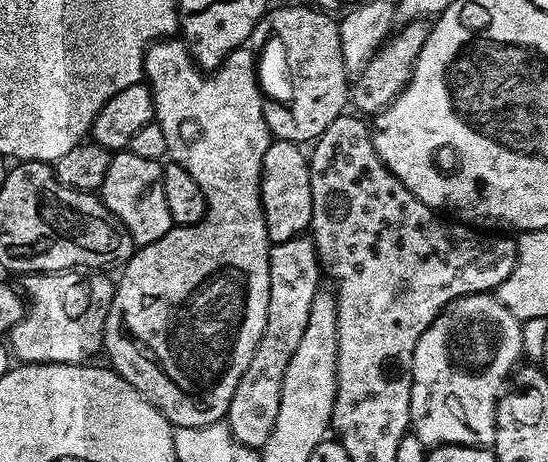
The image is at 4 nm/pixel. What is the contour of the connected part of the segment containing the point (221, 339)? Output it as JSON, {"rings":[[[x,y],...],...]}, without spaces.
{"rings":[[[162,38],[160,40],[154,40],[149,45],[149,49],[145,51],[145,74],[143,77],[144,83],[149,85],[151,94],[153,95],[153,111],[155,113],[155,122],[159,126],[159,130],[163,130],[167,141],[167,156],[170,161],[179,166],[183,166],[183,170],[187,170],[187,174],[191,174],[191,178],[195,178],[195,182],[199,182],[199,190],[203,190],[203,198],[205,199],[205,217],[201,219],[197,224],[191,226],[174,226],[169,229],[167,234],[163,234],[163,238],[159,238],[155,242],[146,244],[138,247],[134,251],[131,259],[120,269],[119,275],[116,277],[115,287],[113,290],[113,301],[109,307],[109,313],[107,314],[107,322],[105,323],[105,334],[103,337],[103,352],[104,355],[109,355],[108,363],[111,365],[114,372],[117,372],[126,382],[133,387],[136,392],[140,392],[145,399],[150,400],[158,410],[167,417],[169,423],[174,428],[182,428],[183,426],[207,426],[208,424],[214,424],[217,420],[225,420],[229,411],[229,403],[231,398],[235,394],[235,386],[239,386],[239,378],[243,378],[243,370],[247,370],[247,366],[251,362],[251,358],[255,354],[255,350],[259,346],[259,338],[263,338],[263,326],[267,326],[267,302],[269,301],[269,287],[271,286],[271,274],[269,273],[269,235],[267,234],[267,222],[265,221],[265,215],[263,214],[263,206],[261,205],[261,167],[263,166],[263,154],[267,154],[271,143],[271,133],[267,122],[265,121],[265,115],[263,114],[263,93],[259,83],[259,75],[257,76],[257,68],[259,69],[258,61],[249,53],[248,47],[242,46],[236,48],[229,57],[220,64],[219,67],[209,71],[198,68],[197,64],[191,58],[191,54],[187,50],[185,41],[180,38]]]}

